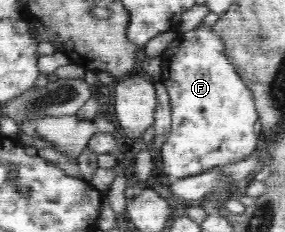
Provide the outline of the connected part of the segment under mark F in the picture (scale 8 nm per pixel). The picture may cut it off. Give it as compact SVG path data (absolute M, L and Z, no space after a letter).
M198 26L193 30L178 33L176 38L174 38L169 43L169 46L162 52L161 58L162 69L164 71L161 75L161 83L166 87L171 103L171 132L170 135L168 135L168 139L161 147L160 157L162 157L162 171L171 181L170 189L172 195L174 195L174 197L180 197L180 199L197 200L201 199L208 192L228 191L228 187L230 186L232 189L234 185L231 185L229 179L223 175L221 166L226 165L227 163L236 163L241 159L246 159L248 155L252 155L252 151L254 151L256 145L258 145L259 115L256 104L254 103L252 90L246 86L242 77L238 76L236 67L232 64L232 60L225 54L225 43L221 40L221 36L218 36L213 32L212 27Z

